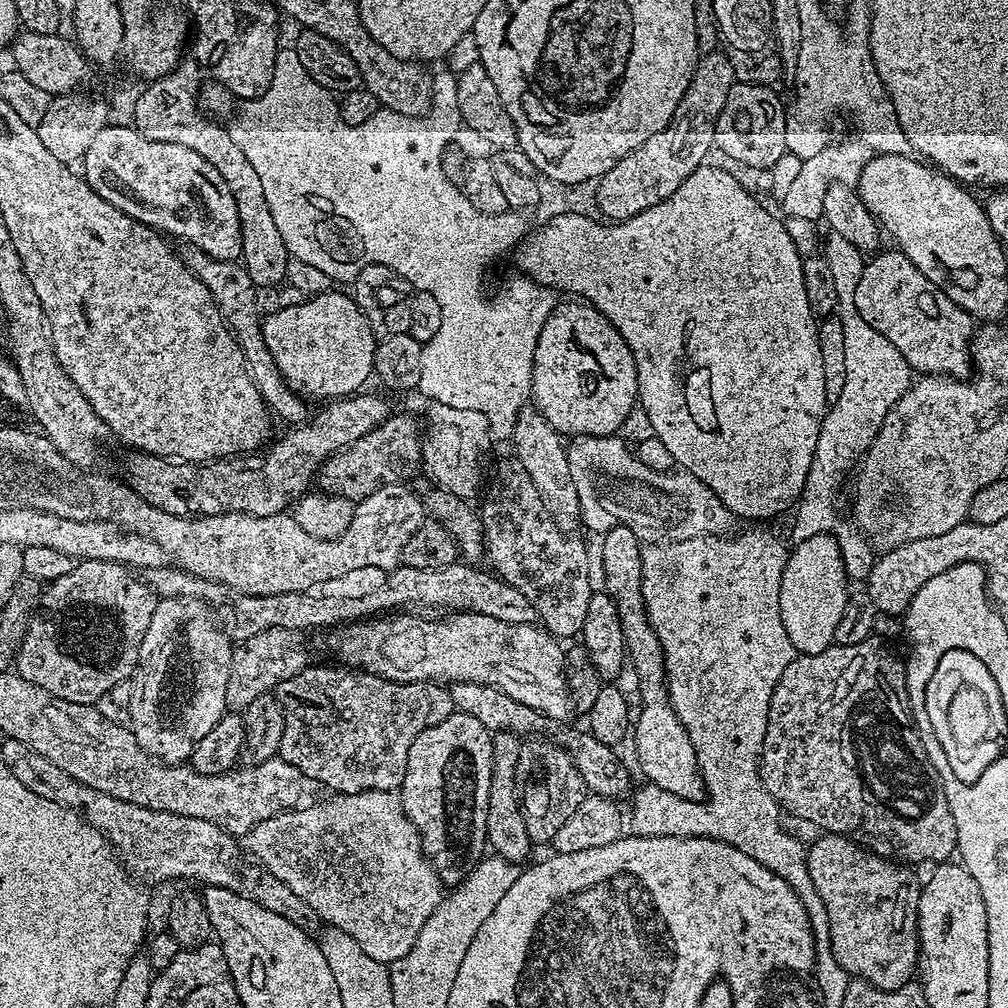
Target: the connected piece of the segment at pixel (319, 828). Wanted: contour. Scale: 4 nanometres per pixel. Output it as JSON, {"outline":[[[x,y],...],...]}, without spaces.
{"outline":[[[399,791],[350,792],[329,795],[329,800],[312,804],[309,808],[297,806],[279,812],[266,822],[258,822],[254,830],[243,837],[242,844],[249,856],[258,860],[274,878],[282,878],[309,909],[325,921],[325,925],[350,934],[379,964],[392,965],[414,946],[418,930],[426,926],[426,918],[434,914],[442,899],[442,881],[428,862],[420,845],[420,835],[404,812]]]}

